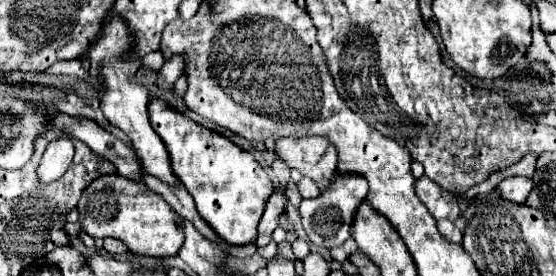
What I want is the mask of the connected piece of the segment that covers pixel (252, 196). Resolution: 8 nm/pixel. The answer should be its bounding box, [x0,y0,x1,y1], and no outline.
[148,98,274,244]

